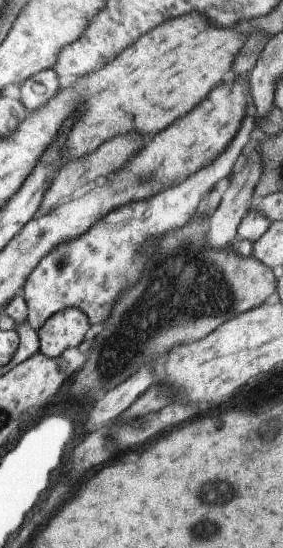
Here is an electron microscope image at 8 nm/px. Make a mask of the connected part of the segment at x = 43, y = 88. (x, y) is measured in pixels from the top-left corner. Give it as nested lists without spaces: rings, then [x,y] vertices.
[[[53,69],[39,71],[19,85],[20,103],[28,114],[32,113],[40,109],[44,103],[48,103],[48,99],[54,97],[54,93],[61,88],[62,84],[62,80],[58,78]]]

